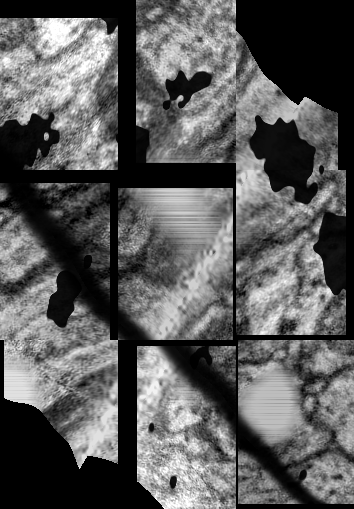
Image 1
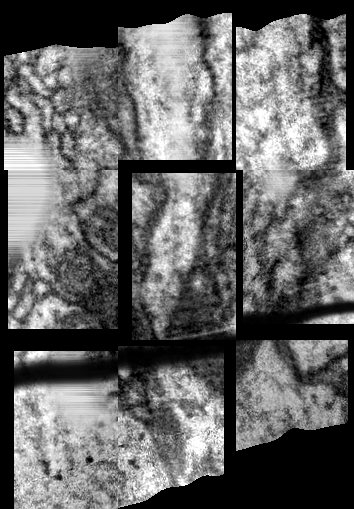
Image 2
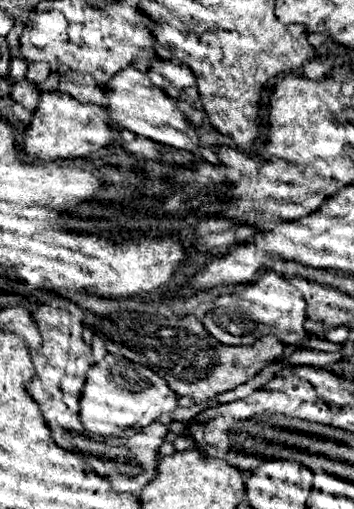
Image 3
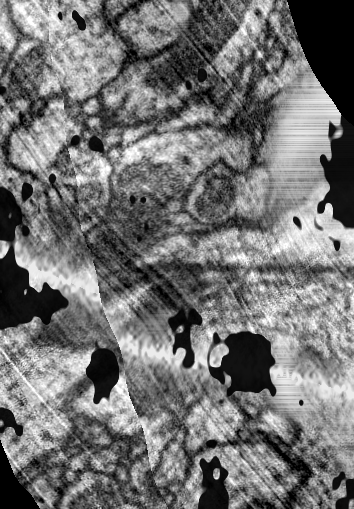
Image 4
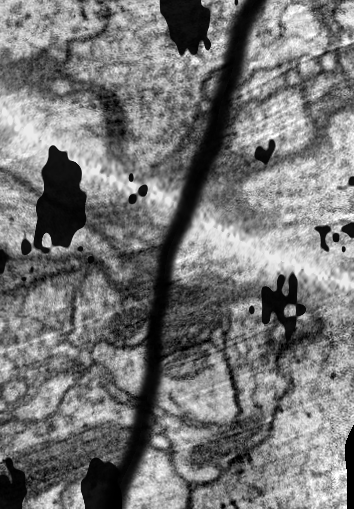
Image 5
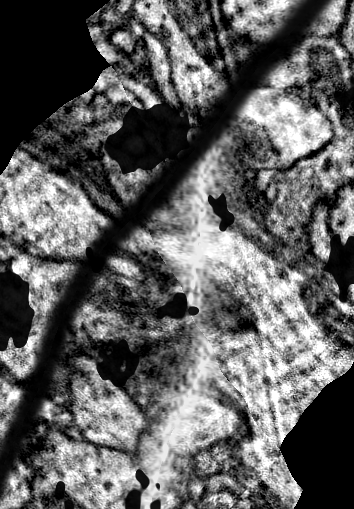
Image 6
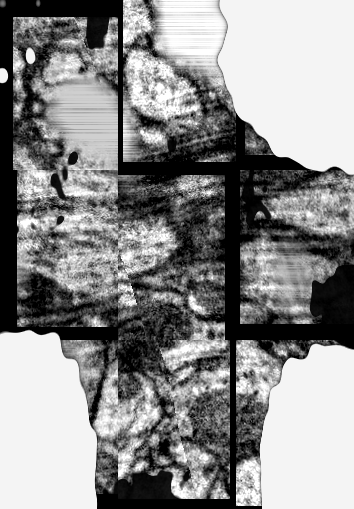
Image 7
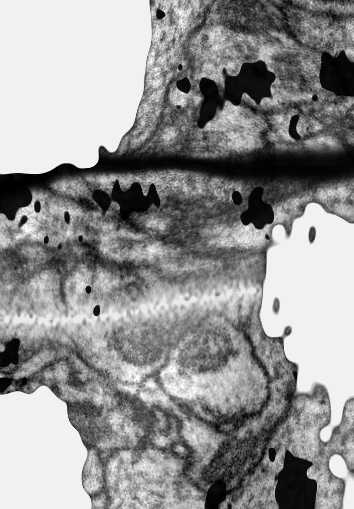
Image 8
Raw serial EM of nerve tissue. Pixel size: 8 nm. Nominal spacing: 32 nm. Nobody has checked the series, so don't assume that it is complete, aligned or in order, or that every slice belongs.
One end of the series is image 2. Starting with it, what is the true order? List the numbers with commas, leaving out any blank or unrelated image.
2, 4, 8, 6, 3, 5, 7, 1

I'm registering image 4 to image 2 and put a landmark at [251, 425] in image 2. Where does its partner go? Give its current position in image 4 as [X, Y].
[0, 376]

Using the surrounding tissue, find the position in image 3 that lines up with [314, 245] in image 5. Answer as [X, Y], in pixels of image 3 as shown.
[13, 242]

